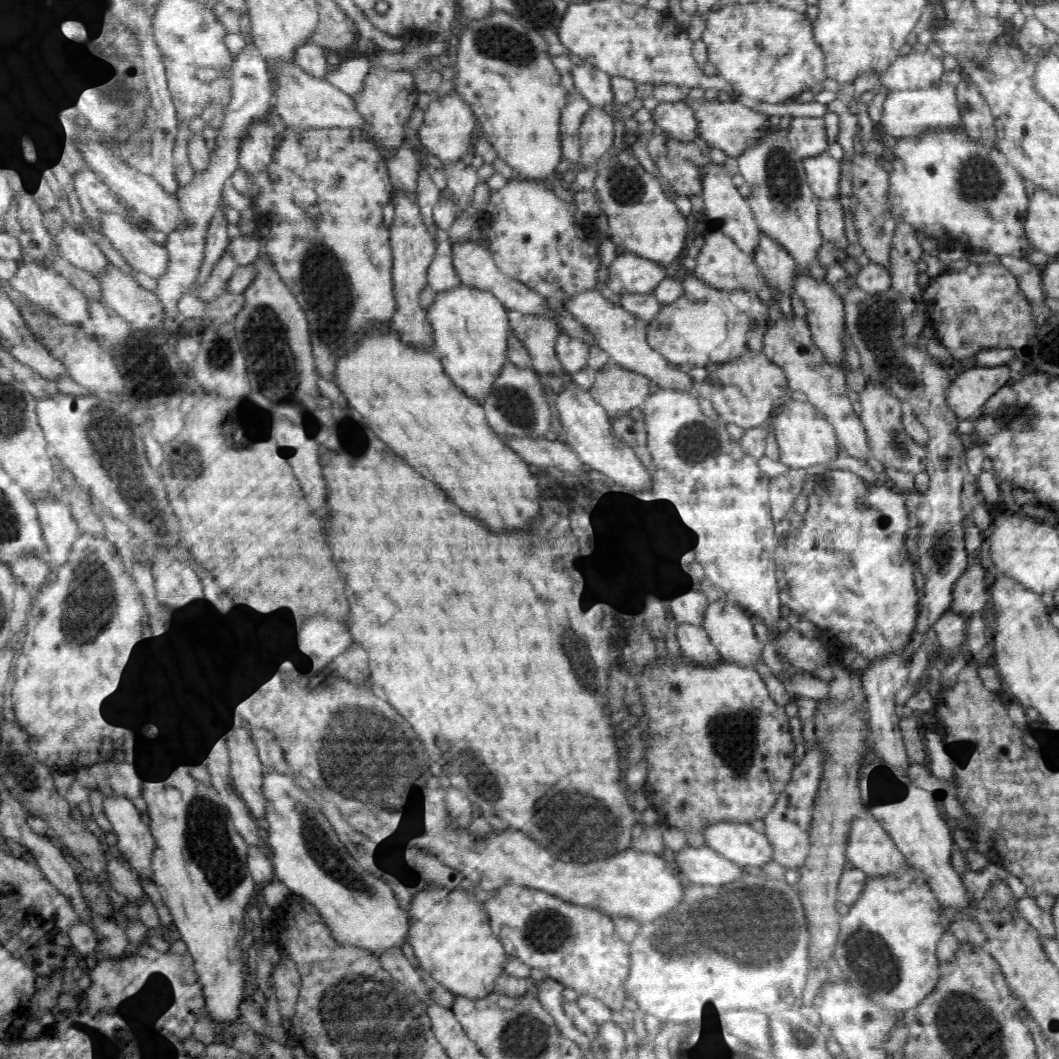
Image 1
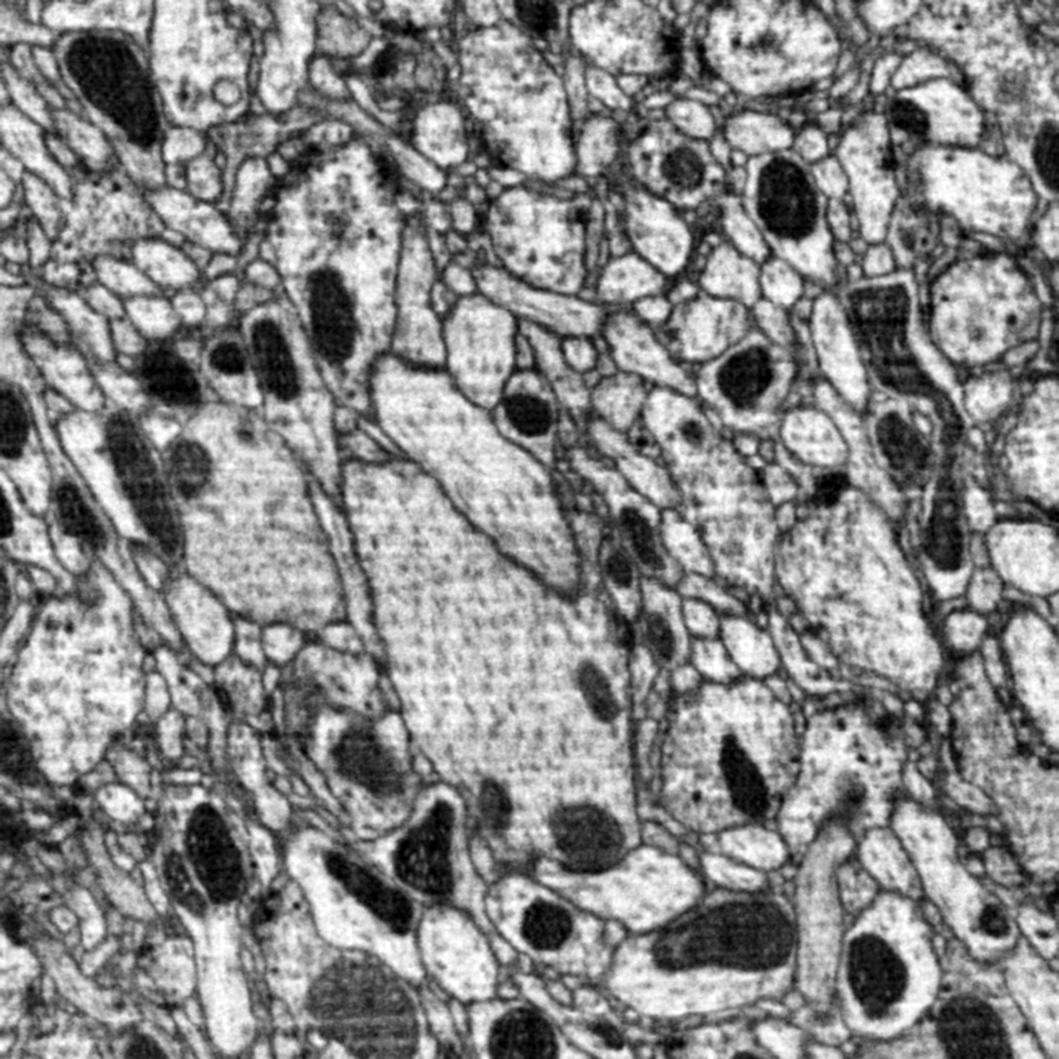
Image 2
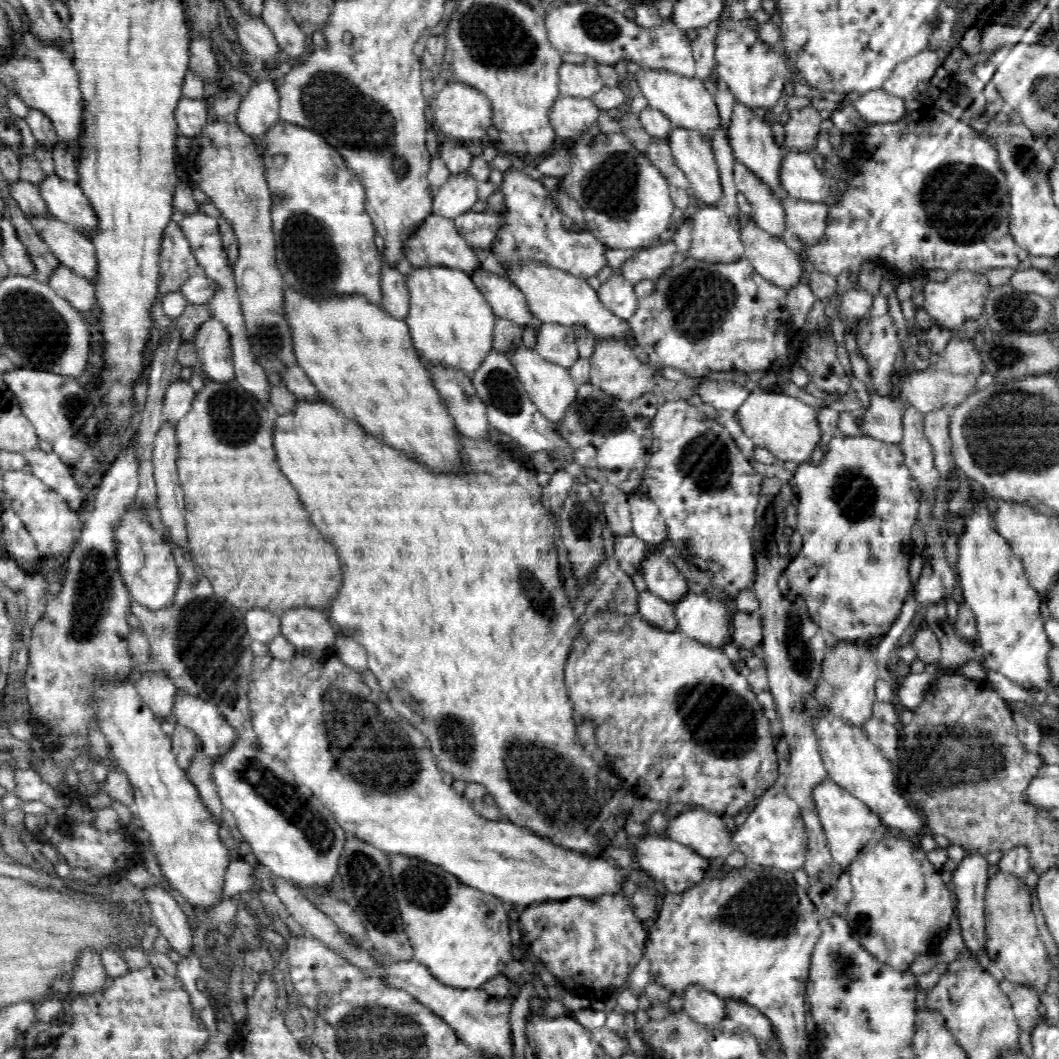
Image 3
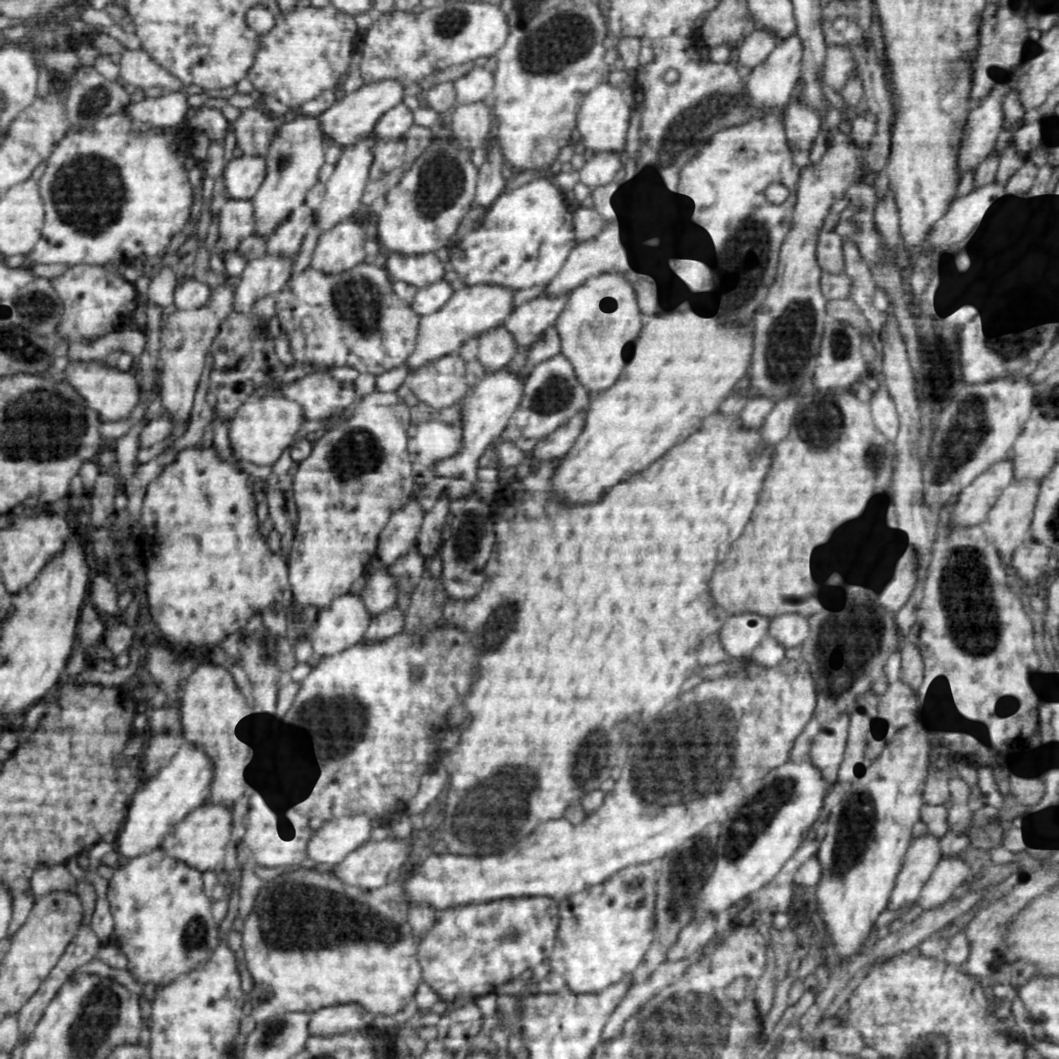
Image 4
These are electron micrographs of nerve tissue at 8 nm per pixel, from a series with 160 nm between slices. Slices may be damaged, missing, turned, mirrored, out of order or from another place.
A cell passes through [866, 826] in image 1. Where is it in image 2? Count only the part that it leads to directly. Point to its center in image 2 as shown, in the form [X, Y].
[880, 853]

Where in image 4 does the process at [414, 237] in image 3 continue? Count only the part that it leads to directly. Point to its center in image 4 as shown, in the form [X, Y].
[609, 252]

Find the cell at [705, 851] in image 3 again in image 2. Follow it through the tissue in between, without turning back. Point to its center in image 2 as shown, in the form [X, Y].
[755, 846]

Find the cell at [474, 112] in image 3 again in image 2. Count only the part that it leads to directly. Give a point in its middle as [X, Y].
[438, 132]

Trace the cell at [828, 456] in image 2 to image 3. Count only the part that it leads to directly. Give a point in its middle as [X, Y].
[786, 425]

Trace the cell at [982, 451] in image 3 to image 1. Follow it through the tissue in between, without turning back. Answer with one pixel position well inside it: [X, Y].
[1039, 432]

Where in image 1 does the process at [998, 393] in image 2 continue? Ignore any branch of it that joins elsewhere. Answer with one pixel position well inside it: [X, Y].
[971, 389]

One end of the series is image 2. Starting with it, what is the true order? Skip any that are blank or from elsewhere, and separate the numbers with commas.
2, 1, 4, 3

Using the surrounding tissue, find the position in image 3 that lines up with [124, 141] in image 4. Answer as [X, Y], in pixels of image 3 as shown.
[934, 141]

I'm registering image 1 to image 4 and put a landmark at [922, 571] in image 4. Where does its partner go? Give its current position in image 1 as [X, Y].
[136, 571]

